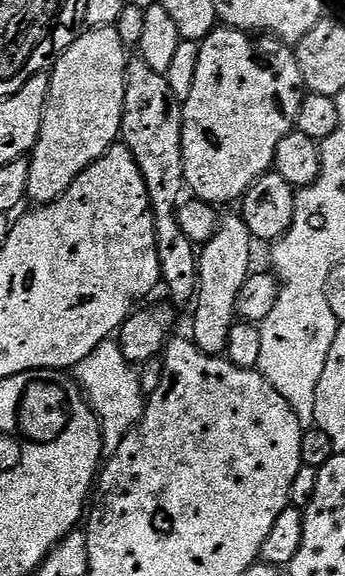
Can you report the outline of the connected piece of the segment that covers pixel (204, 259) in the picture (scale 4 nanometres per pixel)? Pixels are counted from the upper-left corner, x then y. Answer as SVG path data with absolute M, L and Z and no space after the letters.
M238 214L219 224L219 231L209 242L202 244L199 256L199 294L193 304L195 320L191 323L190 338L206 355L222 356L227 349L229 329L237 322L235 306L237 293L252 274L251 246L253 240L245 221Z

